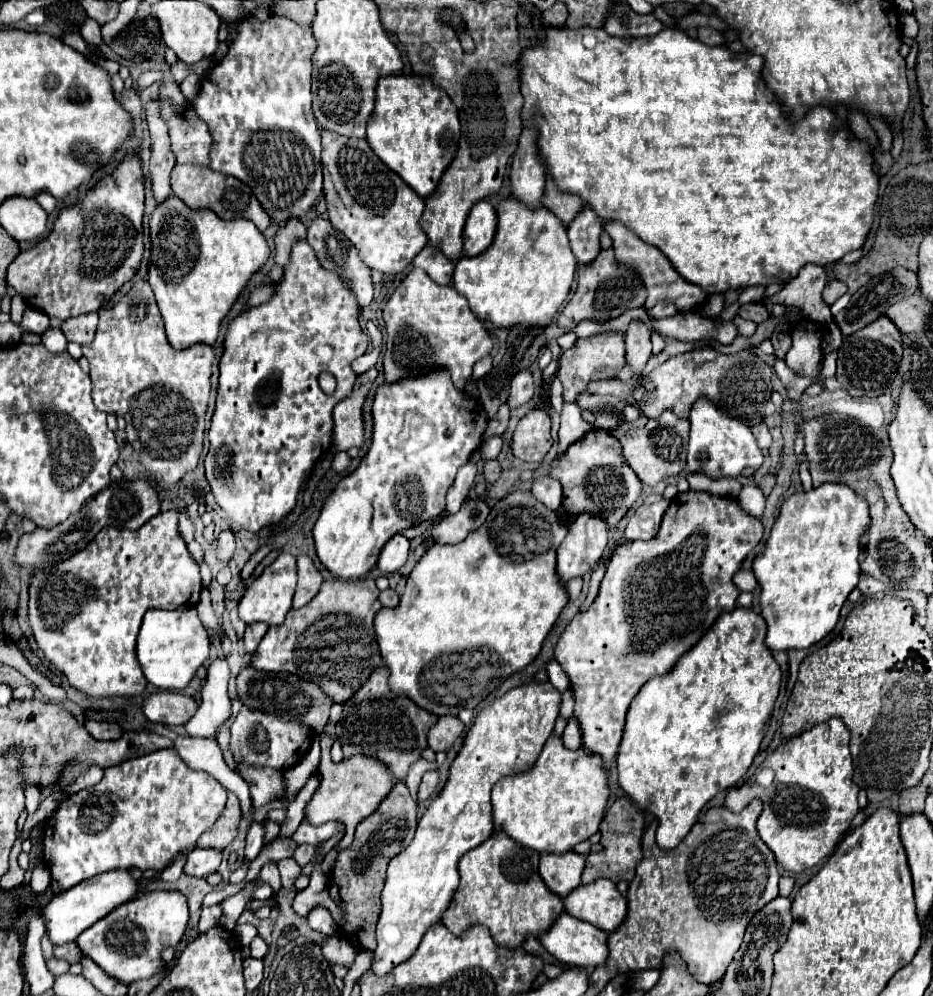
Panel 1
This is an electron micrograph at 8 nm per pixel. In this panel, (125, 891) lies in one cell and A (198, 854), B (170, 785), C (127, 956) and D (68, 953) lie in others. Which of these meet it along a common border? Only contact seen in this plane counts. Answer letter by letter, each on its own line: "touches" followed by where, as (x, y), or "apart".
A: apart
B: touches (91, 877)
C: touches (105, 915)
D: touches (64, 942)

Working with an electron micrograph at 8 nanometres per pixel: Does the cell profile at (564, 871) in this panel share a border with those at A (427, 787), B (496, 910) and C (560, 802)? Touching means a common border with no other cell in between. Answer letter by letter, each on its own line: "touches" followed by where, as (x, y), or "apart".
A: apart
B: touches (543, 879)
C: touches (555, 851)

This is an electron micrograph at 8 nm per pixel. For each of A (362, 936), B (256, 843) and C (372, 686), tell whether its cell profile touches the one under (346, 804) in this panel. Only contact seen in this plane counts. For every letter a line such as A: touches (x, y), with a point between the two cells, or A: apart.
A: touches (376, 808)
B: apart
C: touches (378, 759)

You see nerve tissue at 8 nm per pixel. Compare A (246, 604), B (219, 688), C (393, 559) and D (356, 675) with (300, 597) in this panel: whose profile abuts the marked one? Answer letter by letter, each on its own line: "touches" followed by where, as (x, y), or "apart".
A: touches (296, 581)
B: apart
C: apart
D: touches (313, 597)

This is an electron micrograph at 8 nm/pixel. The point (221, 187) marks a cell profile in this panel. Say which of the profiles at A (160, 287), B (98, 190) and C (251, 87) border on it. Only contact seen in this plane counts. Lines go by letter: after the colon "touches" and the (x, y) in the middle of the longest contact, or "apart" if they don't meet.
A: touches (217, 213)
B: apart
C: touches (245, 184)

